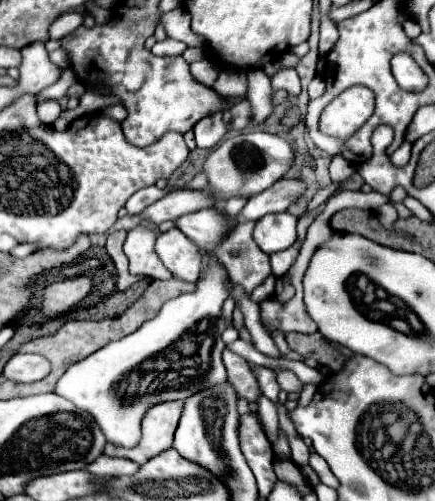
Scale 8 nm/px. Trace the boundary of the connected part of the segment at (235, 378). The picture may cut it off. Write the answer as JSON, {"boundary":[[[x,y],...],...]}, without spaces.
{"boundary":[[[225,350],[223,352],[223,364],[227,368],[227,376],[229,376],[229,382],[235,386],[235,390],[245,396],[249,402],[255,402],[257,396],[261,394],[259,386],[257,386],[257,380],[253,376],[253,372],[249,370],[247,362],[233,354],[231,350]]]}

